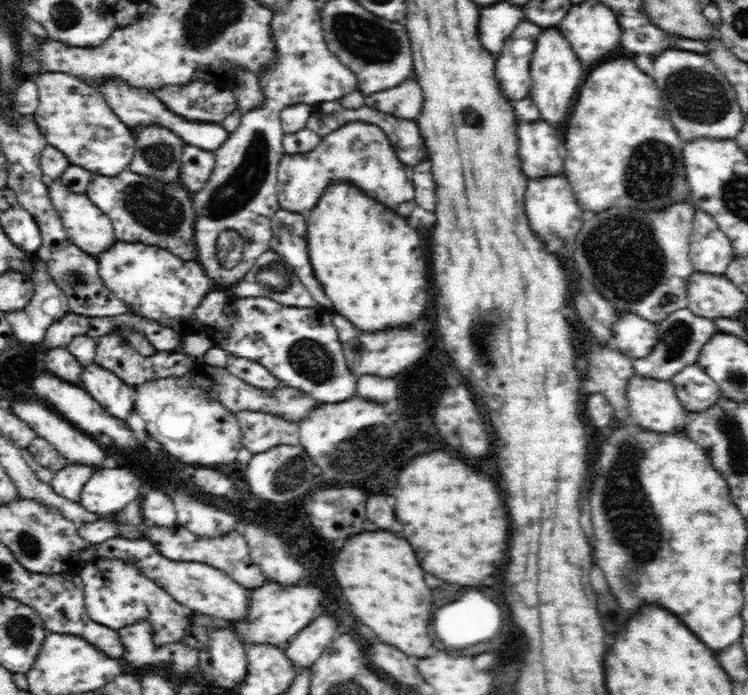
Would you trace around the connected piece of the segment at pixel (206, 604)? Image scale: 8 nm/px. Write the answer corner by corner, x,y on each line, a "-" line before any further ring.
113,537
96,545
95,560
104,561
105,558
122,558
121,561
134,563
143,576
150,577
152,581
160,585
176,602
184,604
188,609
201,614
208,614
217,619
226,619
236,623
249,618
250,598
252,592
244,588
237,581
232,580
227,573
212,568
204,563
173,562
165,559
160,552
150,544
147,539
124,540

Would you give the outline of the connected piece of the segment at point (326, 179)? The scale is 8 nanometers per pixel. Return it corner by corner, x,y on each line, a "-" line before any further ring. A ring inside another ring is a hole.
354,122
342,126
340,130
336,130
328,134
316,145
310,152
288,154
284,153
280,159
277,168
277,196
279,208
296,214
310,212
320,200
321,194
330,183
338,181
348,181
352,185
358,185
367,196
374,196
376,200
384,200
384,204
388,204
388,208
398,214
398,216
412,216
414,208
416,208
415,188
410,178
408,178
409,170
402,162
398,162
399,157
392,152
390,144
386,142
384,132
378,126
368,126
362,122

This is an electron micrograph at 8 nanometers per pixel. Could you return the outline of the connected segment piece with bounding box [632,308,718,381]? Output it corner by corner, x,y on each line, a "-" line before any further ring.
683,308
671,312
666,319
655,323
658,331
658,342
650,354
632,360
636,374
648,379
670,381
684,367
697,362
701,348
718,332
716,319
696,316
690,309

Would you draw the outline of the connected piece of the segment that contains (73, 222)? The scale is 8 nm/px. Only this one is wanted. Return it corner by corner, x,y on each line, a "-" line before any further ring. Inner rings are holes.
47,180
48,196
56,207
63,225
66,227
67,237
72,244
75,244
82,252
97,258
102,252
109,248
114,241
115,230
113,222
107,214
104,214
85,194
77,194
68,189
62,180

